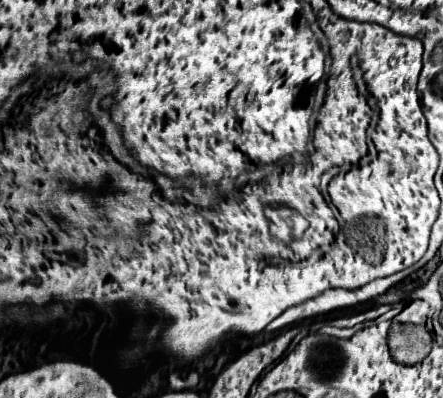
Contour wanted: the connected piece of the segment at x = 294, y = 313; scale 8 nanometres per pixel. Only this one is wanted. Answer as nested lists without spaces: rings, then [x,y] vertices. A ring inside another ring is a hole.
[[[380,280],[370,282],[368,286],[362,286],[360,290],[340,290],[340,288],[328,290],[324,294],[320,294],[320,296],[304,302],[302,306],[294,306],[288,312],[280,314],[264,330],[264,334],[280,332],[286,326],[296,324],[296,322],[306,320],[306,318],[314,318],[314,316],[320,316],[320,314],[328,314],[328,312],[334,312],[334,310],[340,310],[340,308],[352,308],[352,306],[362,304],[362,302],[368,302],[368,300],[372,300],[376,296],[380,296]]]

